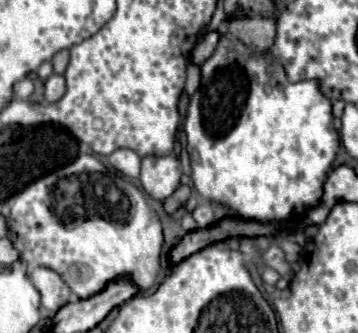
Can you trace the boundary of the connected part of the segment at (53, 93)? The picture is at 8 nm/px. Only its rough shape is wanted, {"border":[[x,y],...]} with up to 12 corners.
{"border":[[64,75],[46,79],[44,97],[48,103],[64,97]]}

